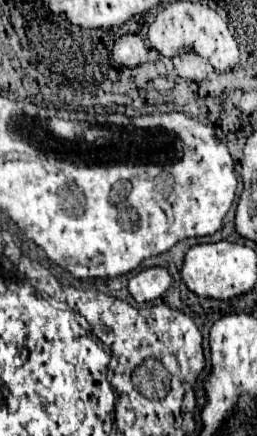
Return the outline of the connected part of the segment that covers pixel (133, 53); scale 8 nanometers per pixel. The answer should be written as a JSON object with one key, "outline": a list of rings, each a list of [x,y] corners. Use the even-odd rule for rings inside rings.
{"outline":[[[122,35],[116,39],[112,49],[112,59],[128,69],[140,67],[148,61],[148,47],[138,35]]]}

